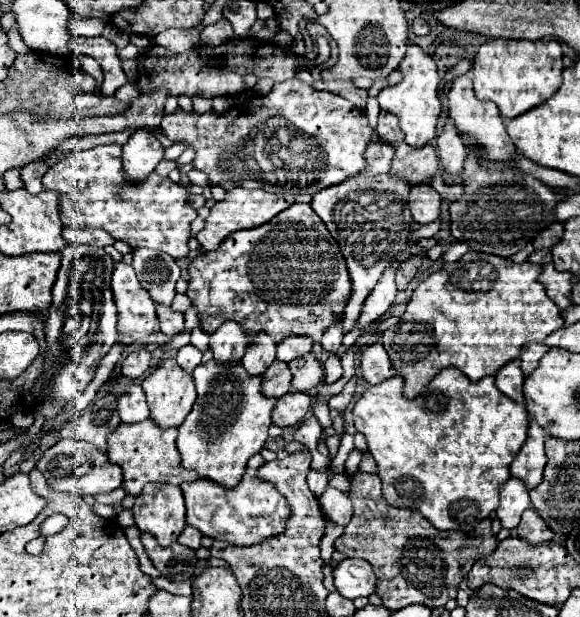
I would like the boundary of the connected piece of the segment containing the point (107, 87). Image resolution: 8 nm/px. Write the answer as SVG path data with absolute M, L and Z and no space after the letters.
M117 54L111 58L103 58L101 68L103 68L103 84L101 84L103 96L113 96L119 86L127 84L127 78L121 66L121 58Z

